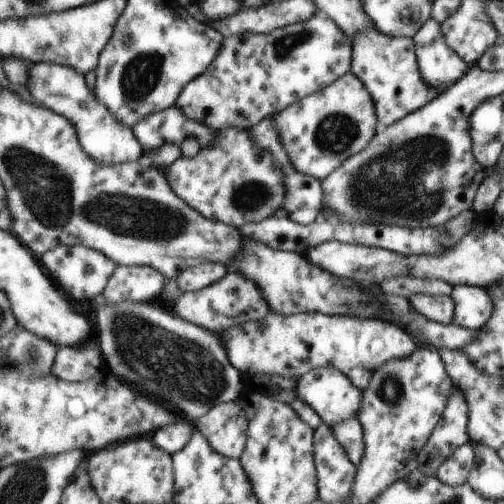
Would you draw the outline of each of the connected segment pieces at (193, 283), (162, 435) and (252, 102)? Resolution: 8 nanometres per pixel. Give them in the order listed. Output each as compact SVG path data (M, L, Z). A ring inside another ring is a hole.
M204 262L180 273L175 282L180 293L197 292L218 283L227 272L228 268L224 264Z
M177 419L170 425L154 432L151 438L155 446L158 446L162 451L168 452L168 455L174 455L186 447L194 432L194 423Z
M317 11L303 22L275 29L266 35L237 35L223 40L216 59L206 71L182 91L175 107L187 118L203 123L211 130L229 127L252 129L267 117L285 110L290 104L314 95L351 70L350 38L323 11Z

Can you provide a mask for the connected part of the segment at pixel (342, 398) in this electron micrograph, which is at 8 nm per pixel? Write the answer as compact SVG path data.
M331 366L316 368L304 374L297 380L295 394L297 399L308 404L328 426L357 418L363 398L362 391L352 385L346 374Z

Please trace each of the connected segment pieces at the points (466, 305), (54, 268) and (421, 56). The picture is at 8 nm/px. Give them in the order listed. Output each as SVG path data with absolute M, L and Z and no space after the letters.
M454 285L449 296L454 304L453 324L478 331L490 319L493 305L482 287Z
M59 245L47 251L40 258L40 262L47 274L71 300L84 300L84 302L88 298L97 298L104 293L107 281L117 268L117 265L104 254L81 245Z
M430 18L412 40L422 79L431 89L442 93L469 70L470 67L446 44L441 24L435 19Z

